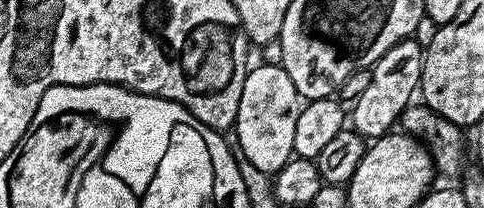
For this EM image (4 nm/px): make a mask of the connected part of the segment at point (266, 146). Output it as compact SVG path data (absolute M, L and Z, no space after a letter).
M281 69L247 70L240 93L240 109L236 128L240 146L248 161L252 161L264 174L273 176L294 155L296 141L296 117L300 117L304 100L299 95L292 77Z

